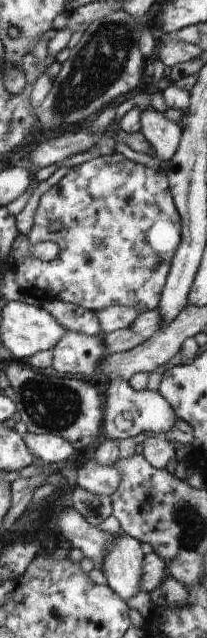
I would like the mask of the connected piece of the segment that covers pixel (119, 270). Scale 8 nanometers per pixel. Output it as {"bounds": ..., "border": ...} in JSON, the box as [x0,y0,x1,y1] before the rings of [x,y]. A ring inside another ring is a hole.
{"bounds":[16,152,181,311],"border":[[[116,152],[88,160],[71,168],[57,185],[42,195],[33,219],[33,228],[26,235],[29,241],[52,241],[58,246],[58,253],[51,261],[28,257],[16,265],[16,282],[26,295],[40,297],[44,301],[66,301],[89,311],[110,305],[144,308],[146,311],[157,308],[181,239],[180,215],[164,169],[151,169]],[[52,220],[62,223],[61,230],[48,230]]]}

